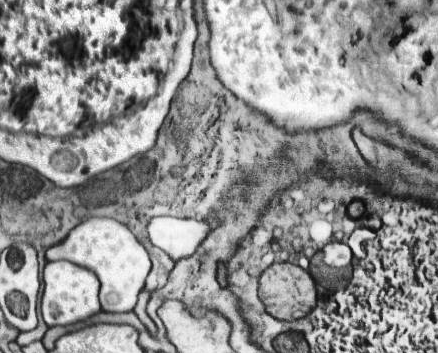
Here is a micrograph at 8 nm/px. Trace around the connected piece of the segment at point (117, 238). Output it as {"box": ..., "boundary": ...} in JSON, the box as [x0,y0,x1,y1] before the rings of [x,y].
{"box":[47,217,151,311],"boundary":[[[91,217],[81,221],[63,243],[47,249],[47,261],[67,259],[71,263],[83,265],[91,269],[101,281],[101,305],[103,311],[133,311],[141,289],[145,287],[145,279],[151,271],[151,259],[139,239],[131,233],[131,229],[115,219],[107,217]]]}

